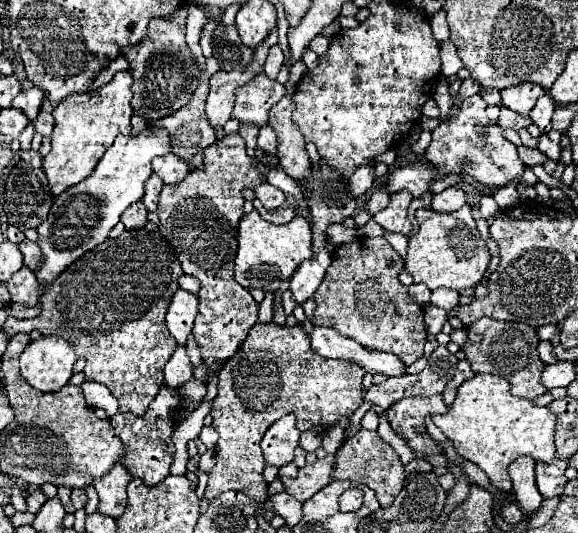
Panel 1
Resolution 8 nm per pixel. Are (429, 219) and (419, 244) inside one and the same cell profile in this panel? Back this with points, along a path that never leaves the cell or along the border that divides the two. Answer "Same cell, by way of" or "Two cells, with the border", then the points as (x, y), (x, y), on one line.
Same cell, by way of (424, 232)

